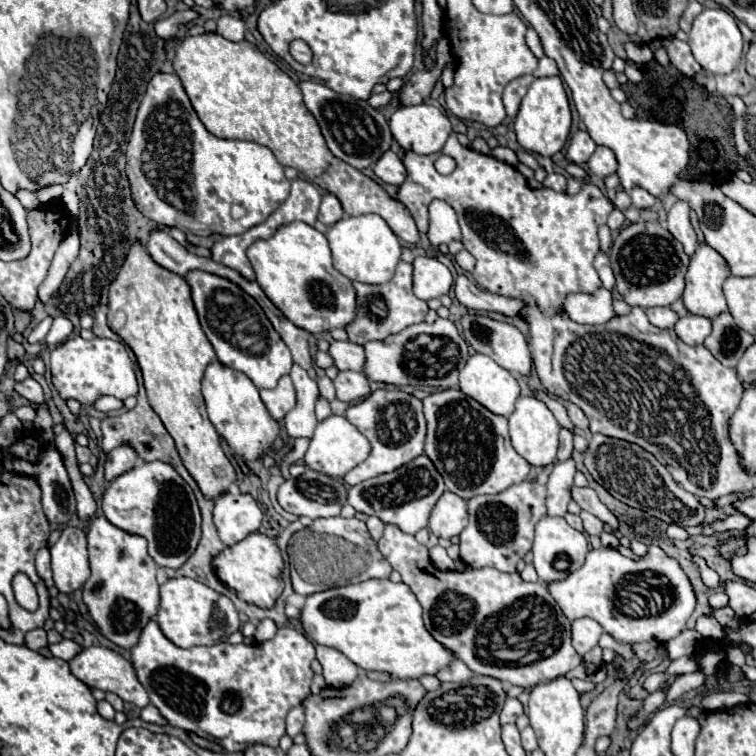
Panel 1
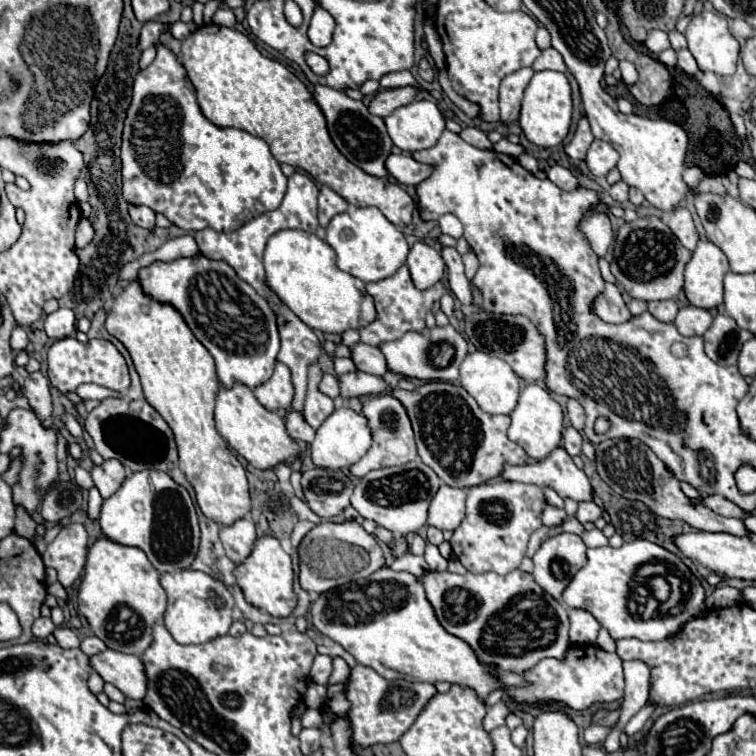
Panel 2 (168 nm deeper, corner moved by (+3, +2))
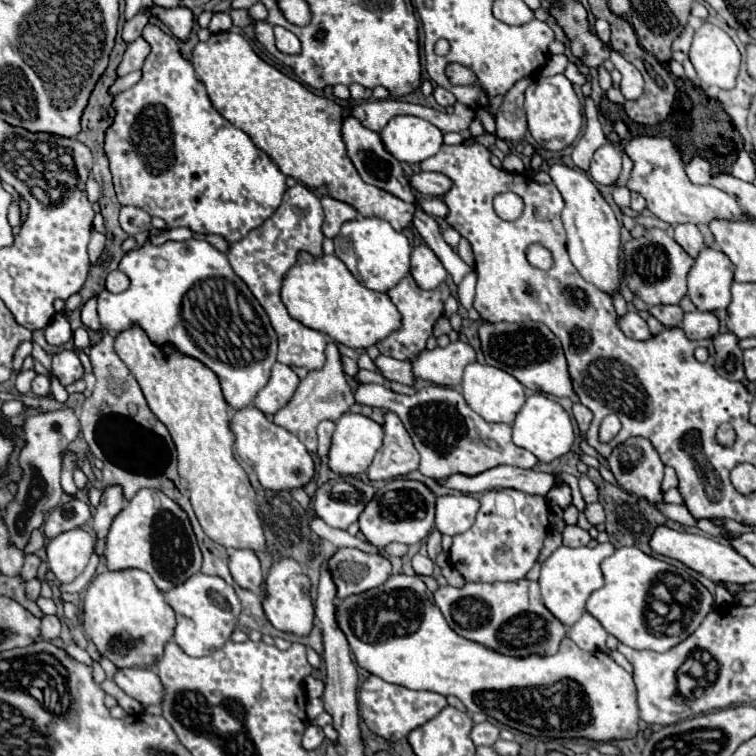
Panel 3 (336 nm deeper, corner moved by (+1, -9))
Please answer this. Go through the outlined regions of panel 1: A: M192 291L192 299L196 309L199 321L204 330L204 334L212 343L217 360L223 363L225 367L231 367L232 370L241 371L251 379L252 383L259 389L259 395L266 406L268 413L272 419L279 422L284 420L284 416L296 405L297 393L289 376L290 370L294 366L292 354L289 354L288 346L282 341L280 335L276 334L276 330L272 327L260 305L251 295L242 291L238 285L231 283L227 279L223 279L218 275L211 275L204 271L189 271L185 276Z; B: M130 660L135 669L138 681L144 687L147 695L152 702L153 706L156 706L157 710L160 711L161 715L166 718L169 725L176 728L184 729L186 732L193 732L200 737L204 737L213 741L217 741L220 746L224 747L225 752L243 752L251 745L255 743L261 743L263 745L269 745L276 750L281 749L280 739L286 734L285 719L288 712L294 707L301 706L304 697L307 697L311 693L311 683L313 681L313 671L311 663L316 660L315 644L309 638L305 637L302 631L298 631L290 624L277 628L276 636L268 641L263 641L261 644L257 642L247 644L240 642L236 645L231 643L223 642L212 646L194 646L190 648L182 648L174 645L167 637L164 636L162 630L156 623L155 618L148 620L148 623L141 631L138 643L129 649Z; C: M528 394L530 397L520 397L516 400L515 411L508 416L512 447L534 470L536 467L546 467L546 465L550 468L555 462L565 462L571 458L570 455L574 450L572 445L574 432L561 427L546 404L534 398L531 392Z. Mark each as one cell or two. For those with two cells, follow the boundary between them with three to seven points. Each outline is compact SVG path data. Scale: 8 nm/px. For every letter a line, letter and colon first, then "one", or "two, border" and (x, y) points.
A: two, border (288, 375), (284, 374), (272, 388), (262, 388), (259, 390)
B: one
C: two, border (561, 427), (558, 431), (557, 461)

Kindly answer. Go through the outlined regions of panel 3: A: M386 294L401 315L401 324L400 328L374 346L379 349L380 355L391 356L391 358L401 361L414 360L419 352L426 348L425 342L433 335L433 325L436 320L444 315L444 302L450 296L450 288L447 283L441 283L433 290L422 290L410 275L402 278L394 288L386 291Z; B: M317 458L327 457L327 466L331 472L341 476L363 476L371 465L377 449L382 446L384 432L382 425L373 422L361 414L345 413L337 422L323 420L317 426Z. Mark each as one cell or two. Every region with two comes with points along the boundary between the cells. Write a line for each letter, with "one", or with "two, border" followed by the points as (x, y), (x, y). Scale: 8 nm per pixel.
A: one
B: two, border (336, 422), (330, 439), (326, 456)

